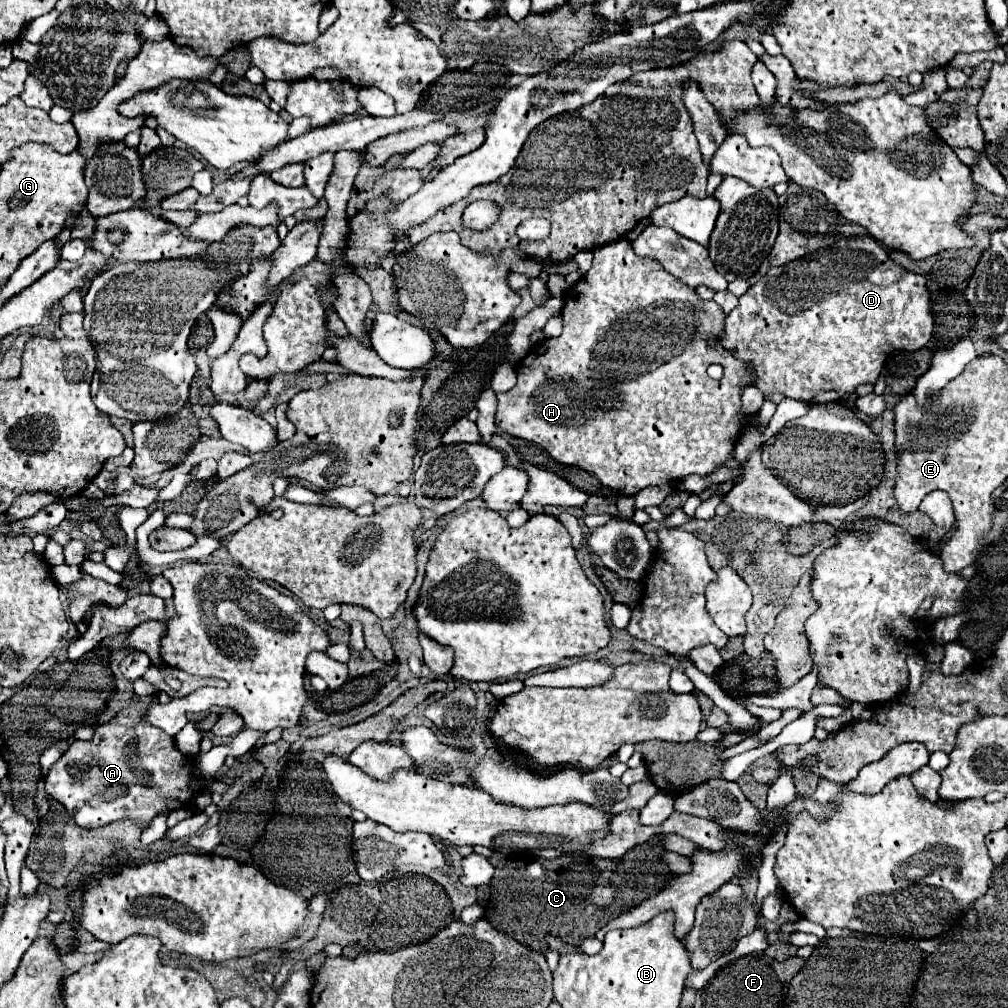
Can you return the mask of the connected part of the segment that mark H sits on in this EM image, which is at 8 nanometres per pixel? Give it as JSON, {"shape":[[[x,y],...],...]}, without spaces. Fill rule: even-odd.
{"shape":[[[627,240],[611,242],[593,252],[593,266],[589,272],[583,274],[583,278],[569,288],[565,296],[565,306],[563,306],[563,334],[557,338],[547,338],[531,348],[531,352],[525,356],[517,370],[517,384],[507,390],[497,394],[499,406],[495,414],[495,424],[503,430],[509,432],[511,436],[525,438],[529,442],[535,442],[543,450],[549,452],[549,456],[561,464],[567,466],[577,466],[593,476],[597,480],[611,488],[617,490],[625,496],[635,496],[639,490],[647,486],[677,486],[685,476],[697,474],[697,476],[711,476],[717,472],[721,466],[727,466],[731,460],[731,454],[735,450],[735,442],[741,436],[743,428],[743,410],[741,410],[741,392],[745,386],[753,386],[755,372],[751,364],[745,364],[743,360],[737,360],[733,350],[727,350],[721,344],[721,334],[725,326],[725,312],[715,300],[701,300],[693,288],[687,284],[681,284],[675,276],[665,272],[657,260],[651,258],[641,258],[633,252],[631,244]],[[709,364],[721,364],[723,366],[723,378],[713,380],[707,374]]]}

